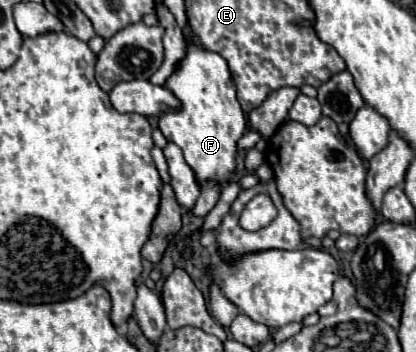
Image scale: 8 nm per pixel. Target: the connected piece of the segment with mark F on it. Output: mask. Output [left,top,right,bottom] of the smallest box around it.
[158,42,246,186]

